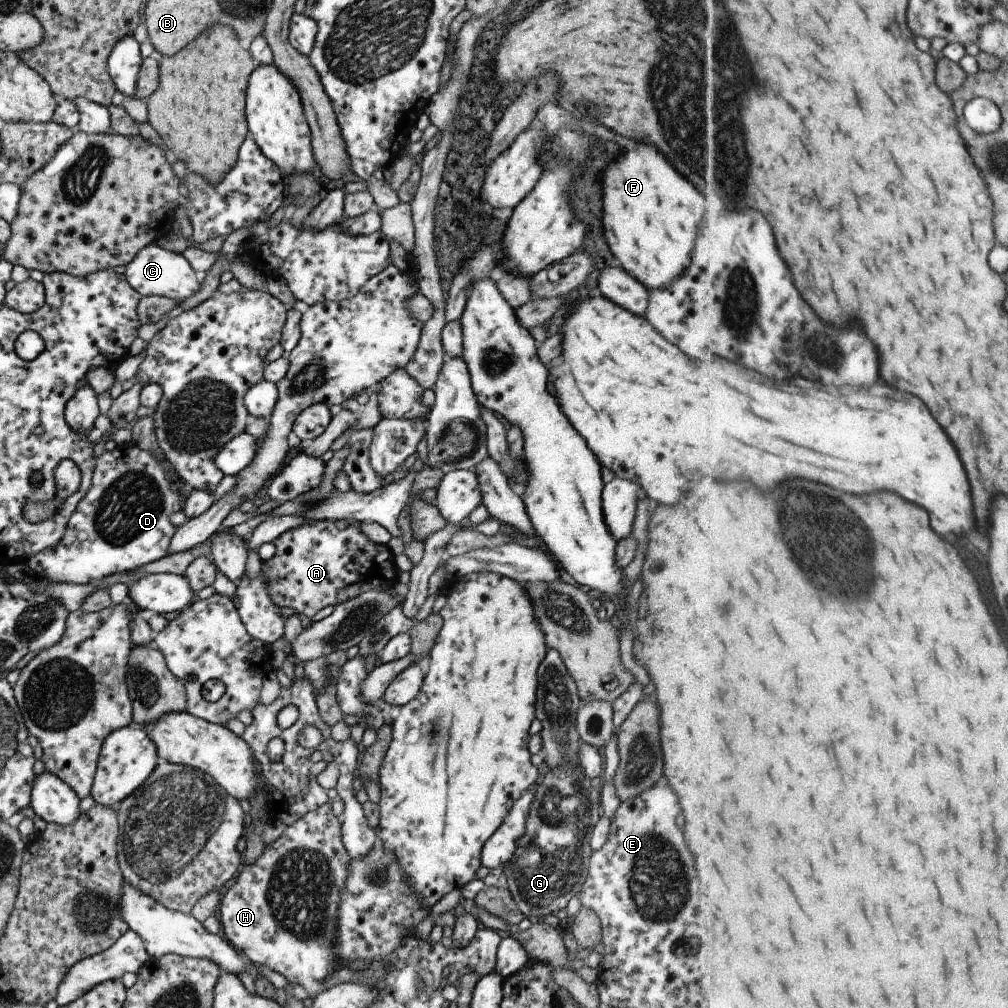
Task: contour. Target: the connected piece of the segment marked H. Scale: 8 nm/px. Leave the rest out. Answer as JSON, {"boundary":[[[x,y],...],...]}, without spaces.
{"boundary":[[[329,801],[316,810],[307,811],[286,826],[279,838],[264,845],[261,856],[239,870],[233,886],[223,890],[218,906],[221,936],[251,963],[267,966],[269,970],[281,974],[289,985],[301,986],[313,999],[323,991],[325,978],[338,968],[333,946],[337,938],[339,890],[347,878],[349,860],[342,843],[340,822],[333,815]]]}

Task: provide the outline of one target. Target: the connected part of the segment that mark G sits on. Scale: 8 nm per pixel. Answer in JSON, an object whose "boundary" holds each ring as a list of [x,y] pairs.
{"boundary":[[[546,648],[537,670],[537,682],[534,718],[541,724],[541,749],[537,761],[547,764],[549,770],[536,784],[525,818],[525,832],[529,832],[527,844],[502,867],[506,889],[517,910],[532,921],[564,909],[570,898],[578,894],[585,882],[591,856],[590,835],[601,815],[600,789],[591,786],[591,780],[577,765],[582,741],[575,728],[575,714],[582,702],[573,679],[553,648]]]}

